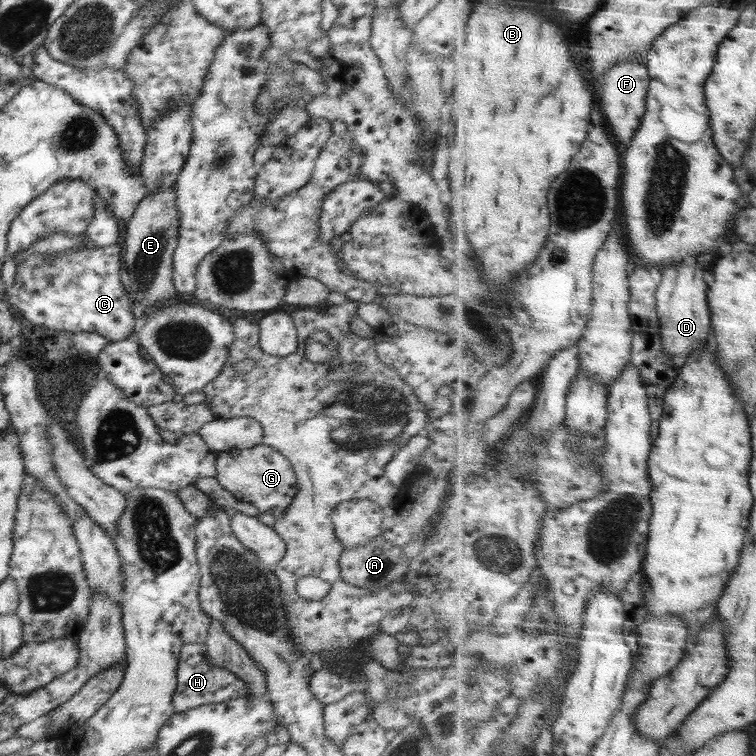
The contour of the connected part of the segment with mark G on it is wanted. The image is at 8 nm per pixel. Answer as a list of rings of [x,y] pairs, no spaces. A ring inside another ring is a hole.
[[[263,442],[244,450],[219,451],[215,459],[215,479],[238,500],[249,502],[260,513],[278,515],[292,502],[297,482],[289,460],[275,448]]]

